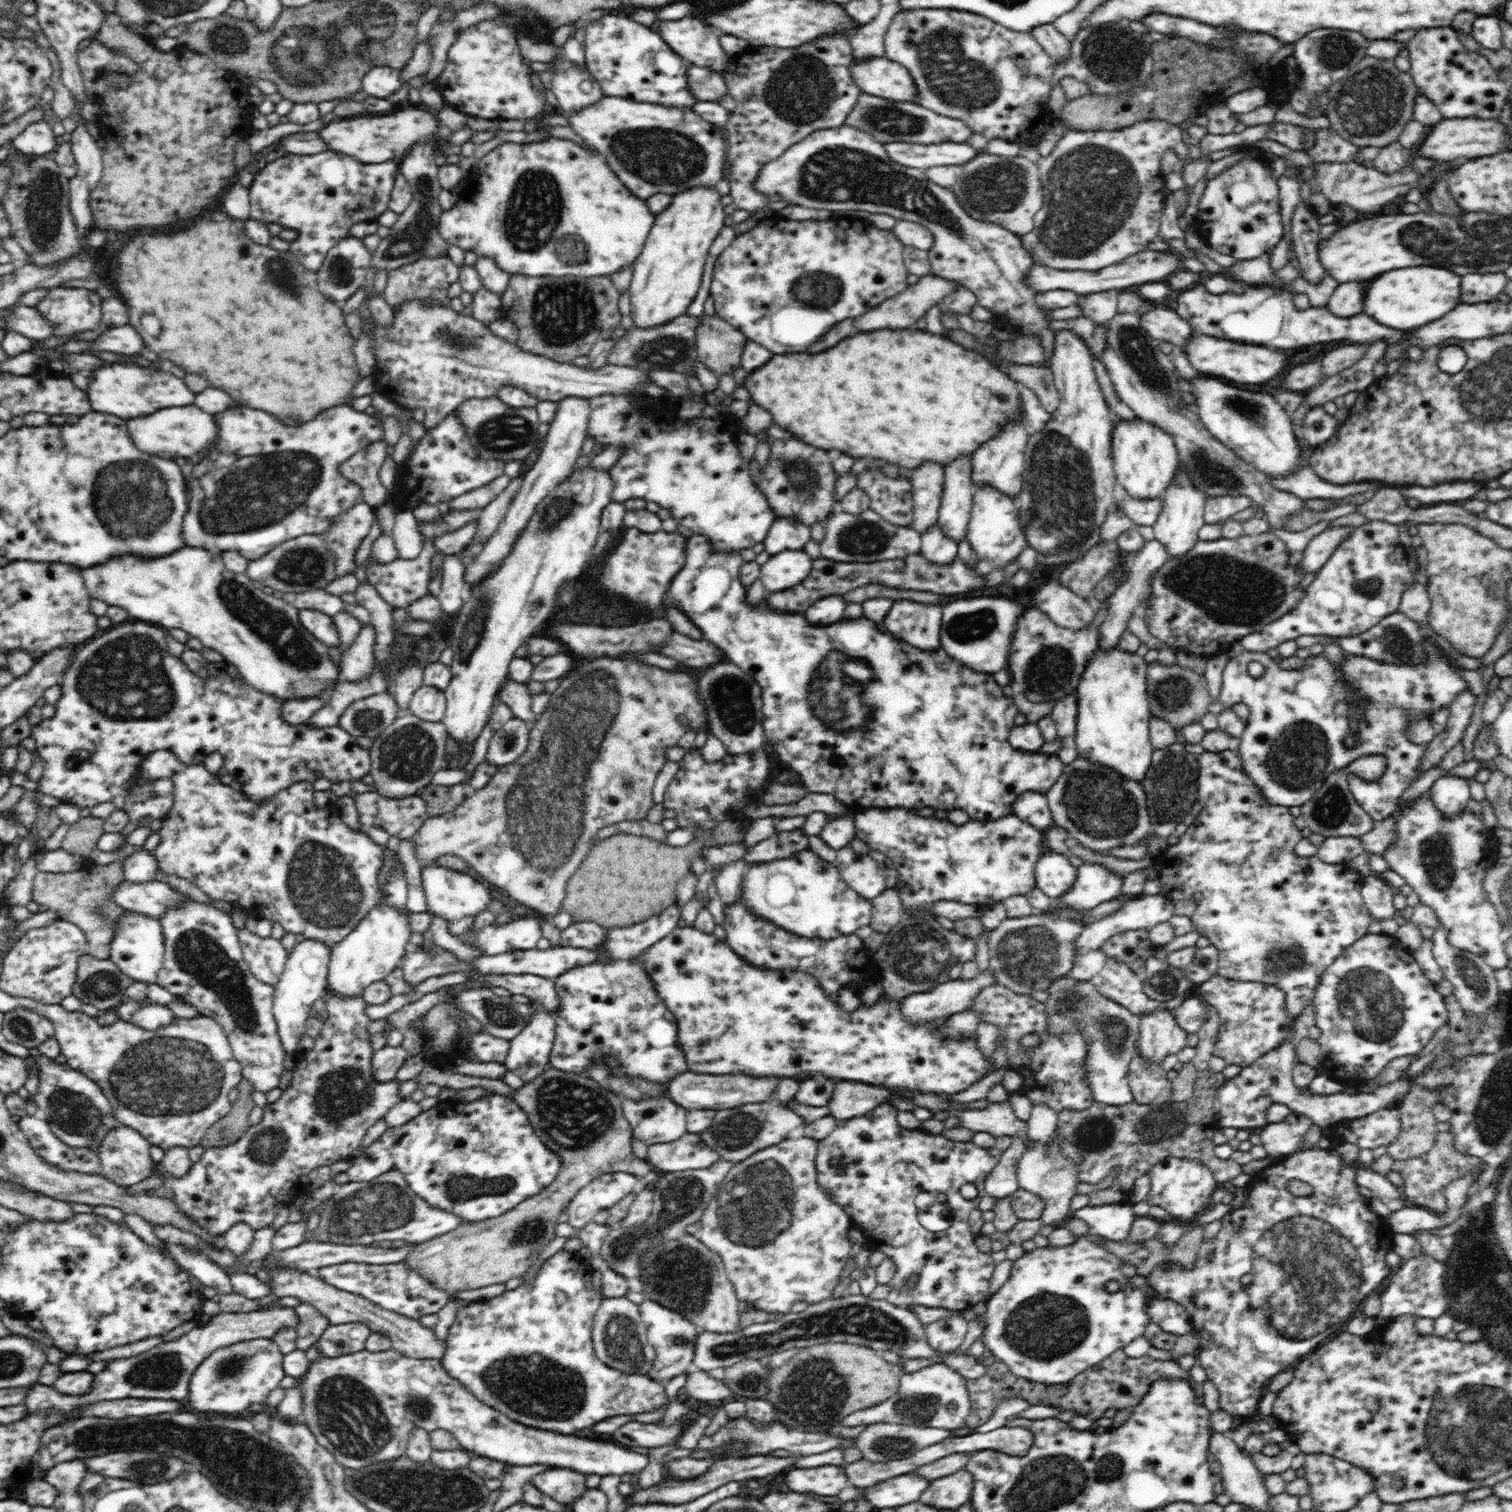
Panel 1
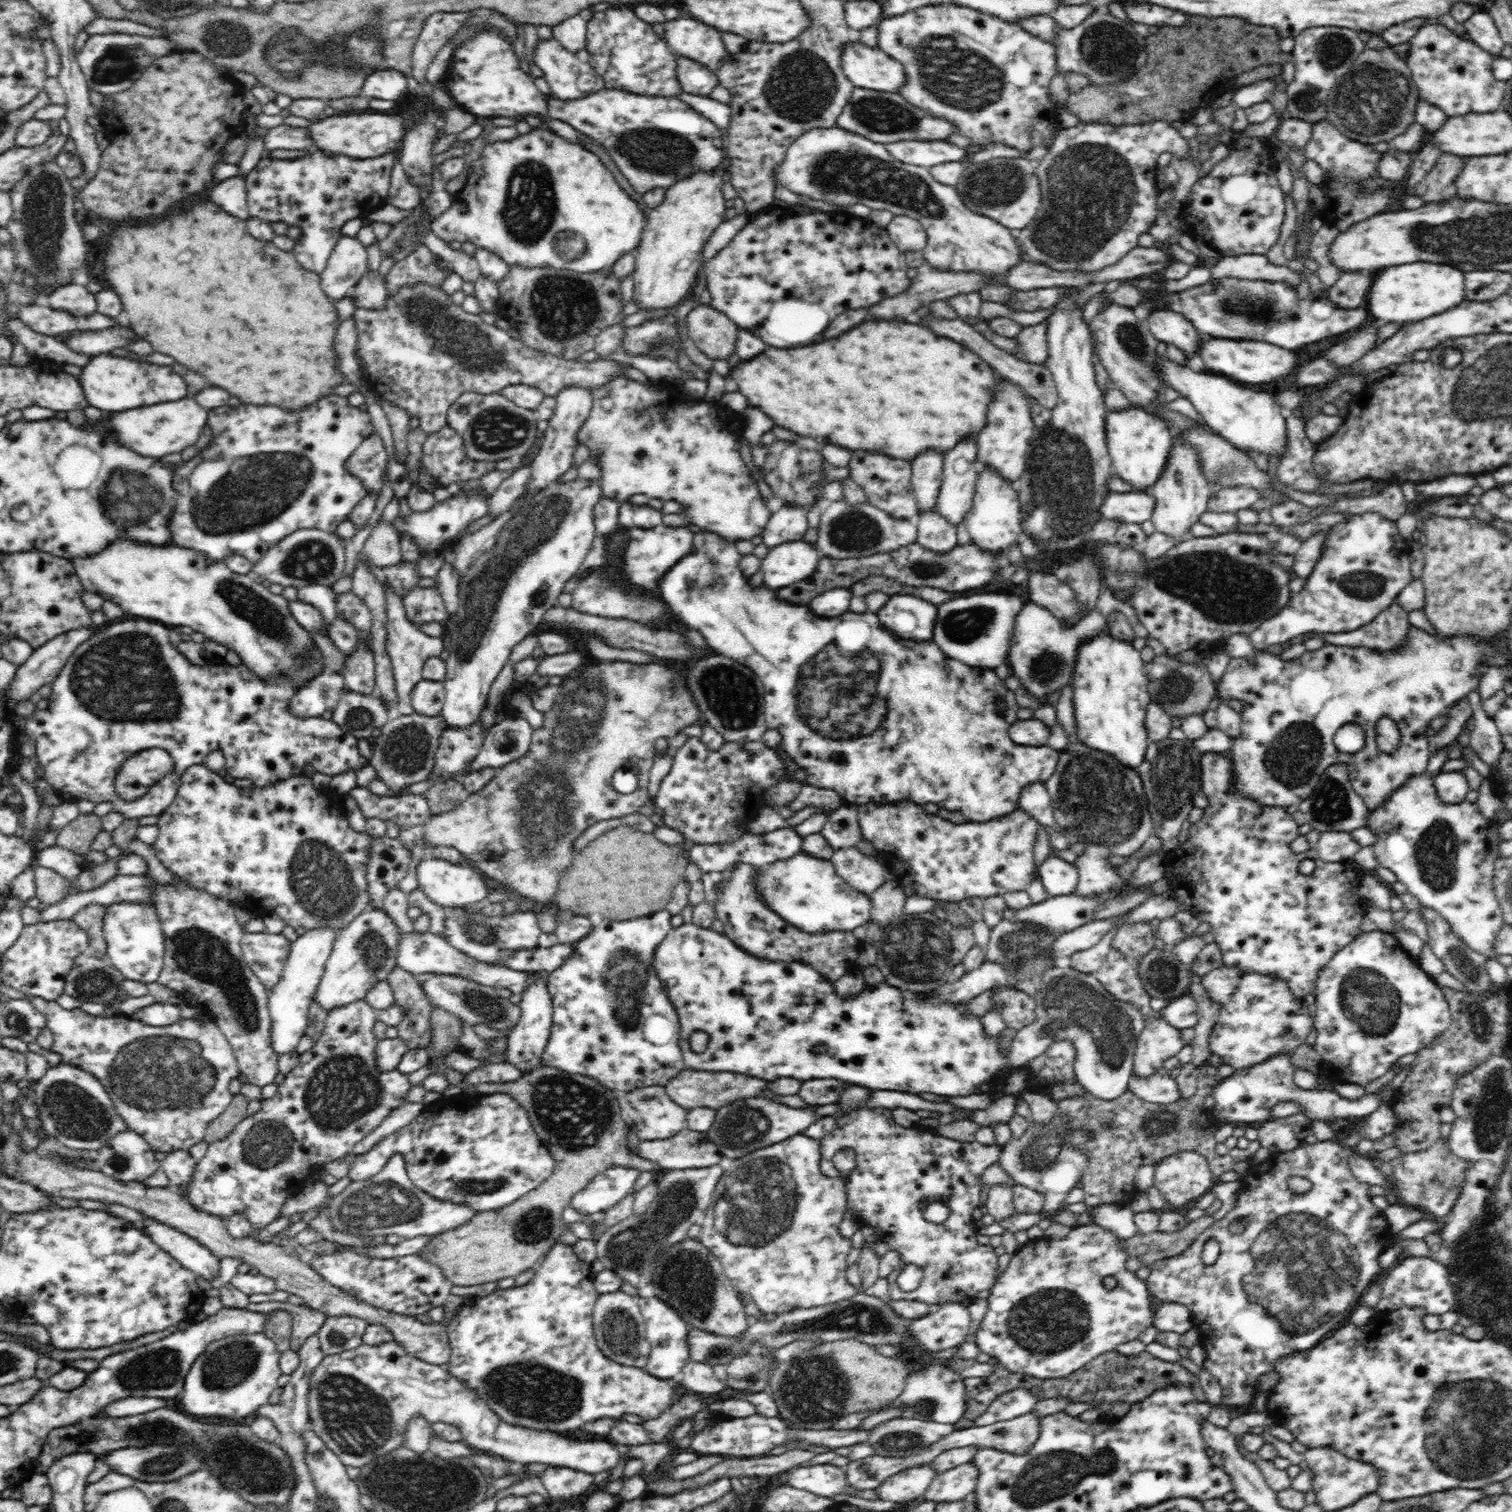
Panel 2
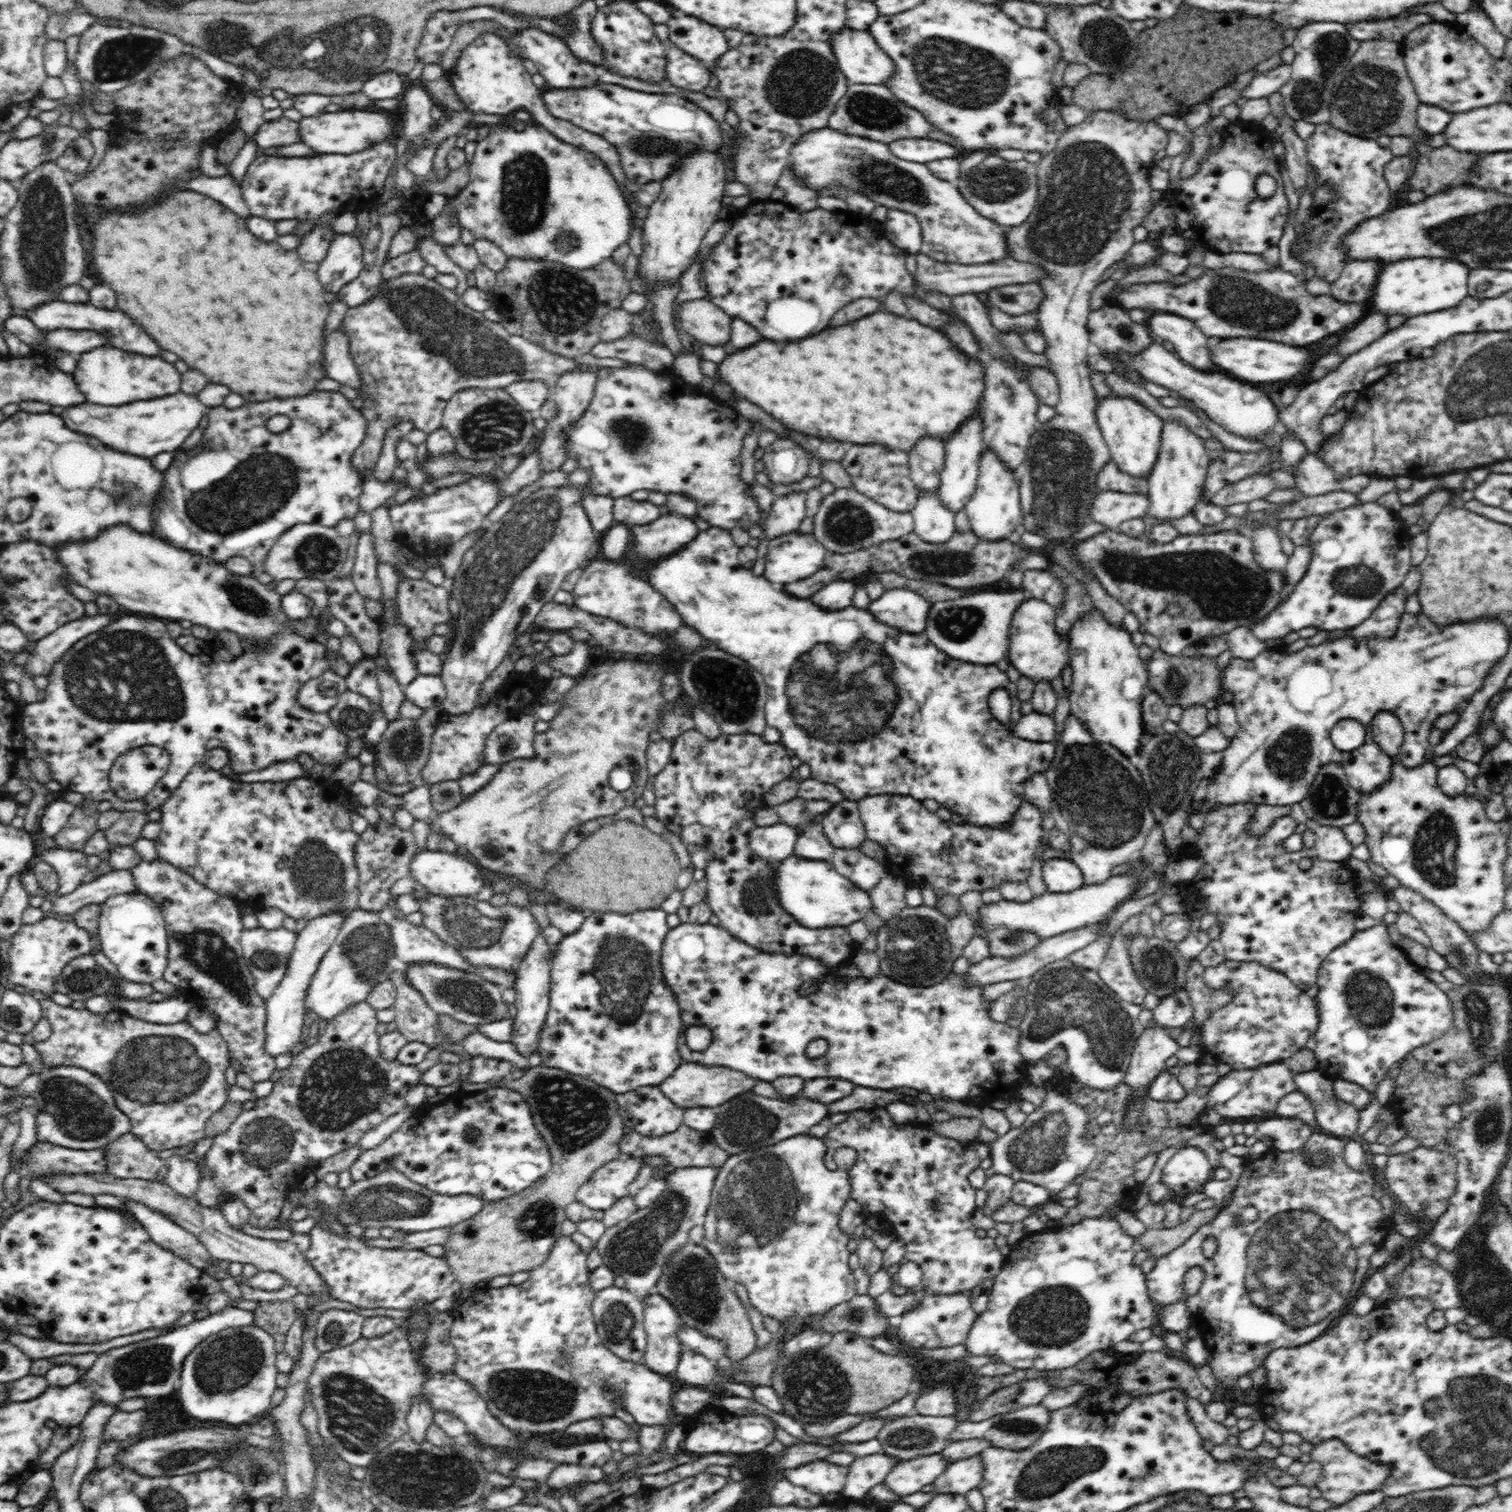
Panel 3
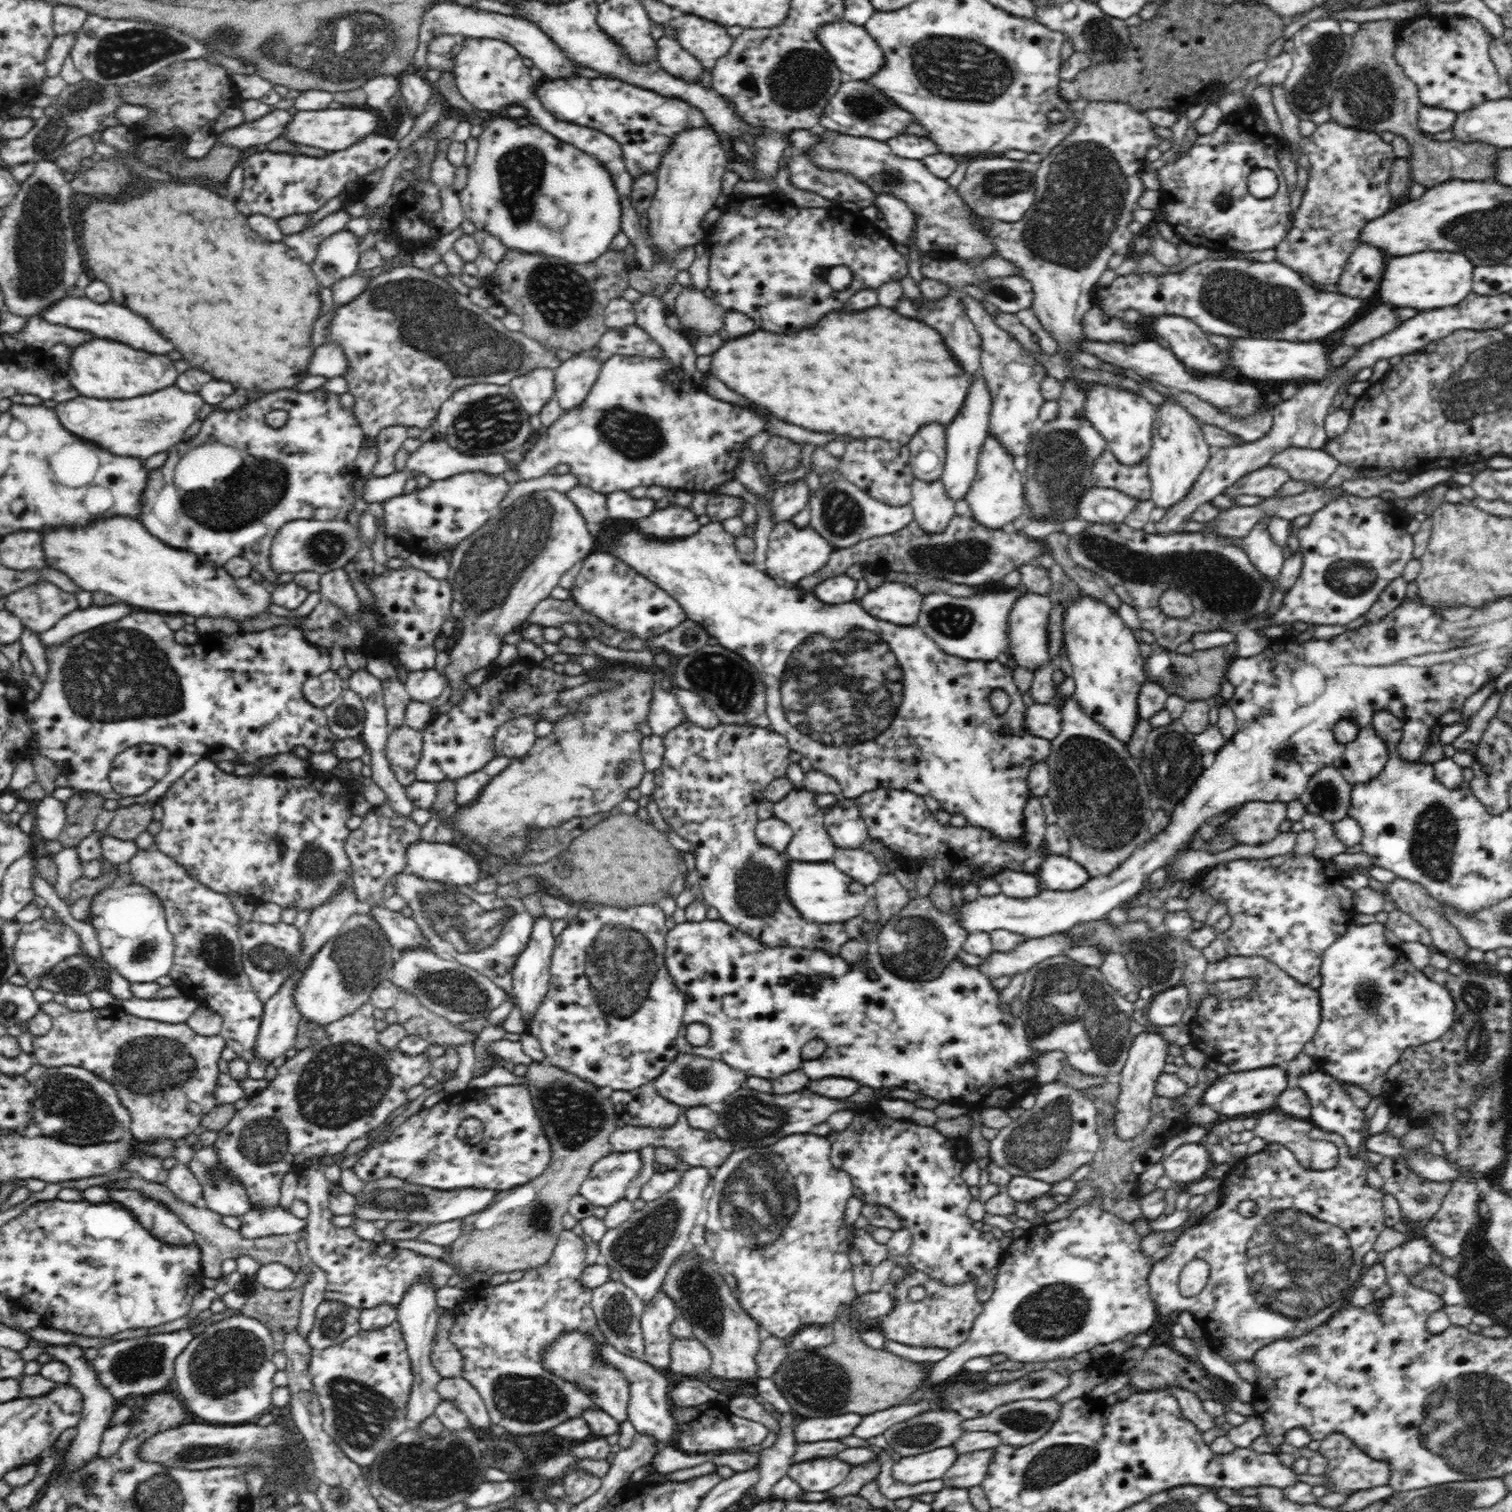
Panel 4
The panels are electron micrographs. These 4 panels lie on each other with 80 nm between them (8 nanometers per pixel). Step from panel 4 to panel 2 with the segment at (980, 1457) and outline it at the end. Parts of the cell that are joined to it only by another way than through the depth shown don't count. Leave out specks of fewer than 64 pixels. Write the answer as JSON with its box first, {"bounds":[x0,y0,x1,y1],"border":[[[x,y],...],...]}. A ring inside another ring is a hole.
{"bounds":[923,1461,978,1502],"border":[[[973,1461],[938,1473],[923,1496],[926,1501],[932,1502],[965,1500],[966,1496],[976,1488],[978,1473]]]}

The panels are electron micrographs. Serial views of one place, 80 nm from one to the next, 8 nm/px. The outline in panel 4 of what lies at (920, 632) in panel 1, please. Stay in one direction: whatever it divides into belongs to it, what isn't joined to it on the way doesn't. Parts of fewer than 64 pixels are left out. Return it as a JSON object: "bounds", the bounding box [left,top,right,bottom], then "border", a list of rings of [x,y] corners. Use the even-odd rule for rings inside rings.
{"bounds":[862,582,922,626],"border":[[[890,582],[882,584],[874,592],[868,592],[862,598],[862,606],[878,620],[886,620],[898,626],[916,626],[922,595],[908,585]]]}

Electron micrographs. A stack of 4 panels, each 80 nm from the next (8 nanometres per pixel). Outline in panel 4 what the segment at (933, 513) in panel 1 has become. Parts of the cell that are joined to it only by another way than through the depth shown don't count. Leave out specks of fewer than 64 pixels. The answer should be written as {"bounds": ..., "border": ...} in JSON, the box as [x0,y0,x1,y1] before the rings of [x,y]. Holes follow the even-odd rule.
{"bounds":[907,423,946,483],"border":[[[940,423],[920,428],[912,436],[907,447],[911,456],[911,469],[916,479],[926,483],[941,479],[945,465],[946,443],[945,428]]]}

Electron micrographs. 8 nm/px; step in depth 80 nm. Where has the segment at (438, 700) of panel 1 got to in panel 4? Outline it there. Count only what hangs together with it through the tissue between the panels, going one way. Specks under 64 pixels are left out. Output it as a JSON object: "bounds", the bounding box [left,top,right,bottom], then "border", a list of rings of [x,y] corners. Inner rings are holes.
{"bounds":[405,669,445,702],"border":[[[421,669],[409,672],[405,680],[405,690],[411,700],[432,702],[444,692],[445,676],[435,669]]]}

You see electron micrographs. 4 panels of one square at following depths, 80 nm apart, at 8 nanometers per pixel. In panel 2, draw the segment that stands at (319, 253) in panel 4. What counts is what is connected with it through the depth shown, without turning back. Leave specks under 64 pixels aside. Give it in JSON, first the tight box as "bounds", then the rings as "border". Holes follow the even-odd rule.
{"bounds":[319,236,368,300],"border":[[[342,236],[332,249],[326,268],[319,273],[322,290],[331,300],[347,300],[348,292],[360,282],[360,278],[368,270],[366,247],[356,237]]]}

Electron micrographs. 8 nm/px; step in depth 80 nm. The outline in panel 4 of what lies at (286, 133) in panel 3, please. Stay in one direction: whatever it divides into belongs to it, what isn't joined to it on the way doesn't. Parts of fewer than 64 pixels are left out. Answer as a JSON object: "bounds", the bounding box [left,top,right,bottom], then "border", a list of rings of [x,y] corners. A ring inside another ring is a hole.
{"bounds":[216,109,292,150],"border":[[[276,109],[263,117],[216,133],[217,143],[247,150],[252,146],[267,145],[284,134],[284,128],[292,122],[292,115],[286,110]]]}

